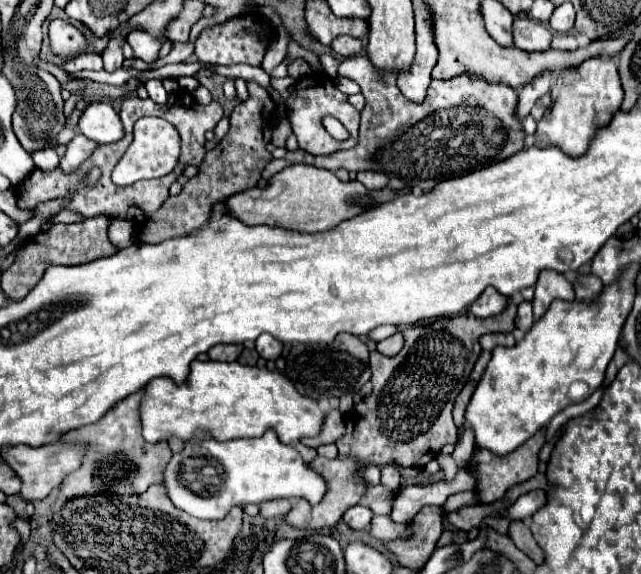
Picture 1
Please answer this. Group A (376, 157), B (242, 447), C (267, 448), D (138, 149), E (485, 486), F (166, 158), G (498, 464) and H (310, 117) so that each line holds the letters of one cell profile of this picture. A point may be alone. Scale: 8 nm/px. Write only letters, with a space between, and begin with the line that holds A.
A
B C
D F
E G
H

